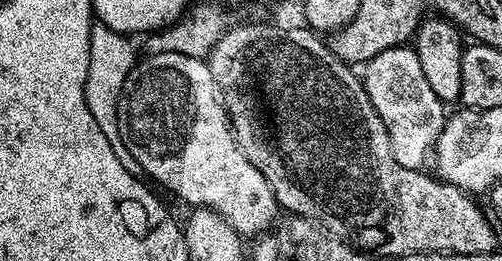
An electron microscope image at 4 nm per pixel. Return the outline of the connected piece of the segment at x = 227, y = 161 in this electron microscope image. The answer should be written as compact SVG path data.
M153 54L145 59L139 63L126 94L126 142L136 153L141 168L154 181L173 190L182 201L193 202L191 205L196 208L216 211L239 235L256 236L267 231L278 210L272 183L262 173L261 167L240 151L241 143L224 107L217 75L212 75L207 66L209 63L185 54Z

